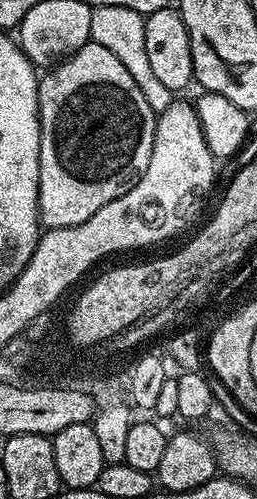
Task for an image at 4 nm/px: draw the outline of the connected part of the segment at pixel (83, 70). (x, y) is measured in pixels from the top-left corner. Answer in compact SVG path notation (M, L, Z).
M92 39L79 47L78 50L75 50L69 57L62 60L56 67L42 72L37 83L37 90L39 91L39 123L41 124L37 215L45 229L75 227L79 223L91 219L91 215L95 215L95 211L99 211L99 207L111 203L111 199L122 197L147 171L149 160L151 159L151 147L155 139L157 113L153 112L150 104L147 103L147 99L143 99L143 91L139 91L139 87L136 85L135 79L131 79L131 74L128 73L127 67L123 67L123 63L119 63L119 59L115 59L115 55L111 55L111 51L107 51L107 47L95 43Z

